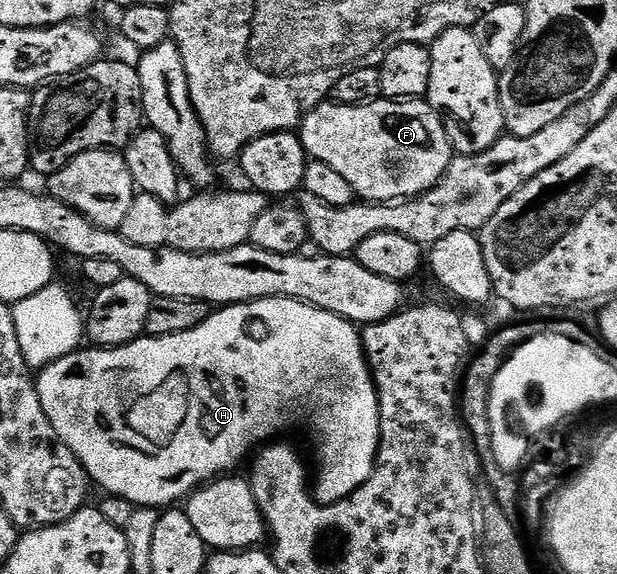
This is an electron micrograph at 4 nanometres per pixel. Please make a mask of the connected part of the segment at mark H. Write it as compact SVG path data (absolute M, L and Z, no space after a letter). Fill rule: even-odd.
M256 299L252 303L232 303L229 307L215 310L208 317L208 321L204 321L204 325L196 325L196 329L188 329L184 333L146 335L141 339L133 339L128 345L91 346L90 351L86 350L73 351L72 354L60 357L56 362L41 368L37 372L36 382L40 405L44 405L48 421L52 421L52 429L60 433L64 445L72 449L74 456L86 468L87 476L97 486L99 483L106 495L124 497L132 501L135 507L169 508L177 504L174 503L177 499L185 500L190 492L197 491L199 487L238 469L234 467L241 465L242 455L249 456L259 444L266 445L277 440L281 436L278 434L288 430L293 423L299 423L310 430L314 447L318 450L318 484L313 484L312 494L319 503L325 505L347 499L353 491L360 489L360 485L368 481L368 477L372 477L382 436L378 390L374 384L374 375L370 372L370 365L366 361L366 351L362 347L361 330L349 319L336 313L328 313L310 303L301 303L298 299Z

